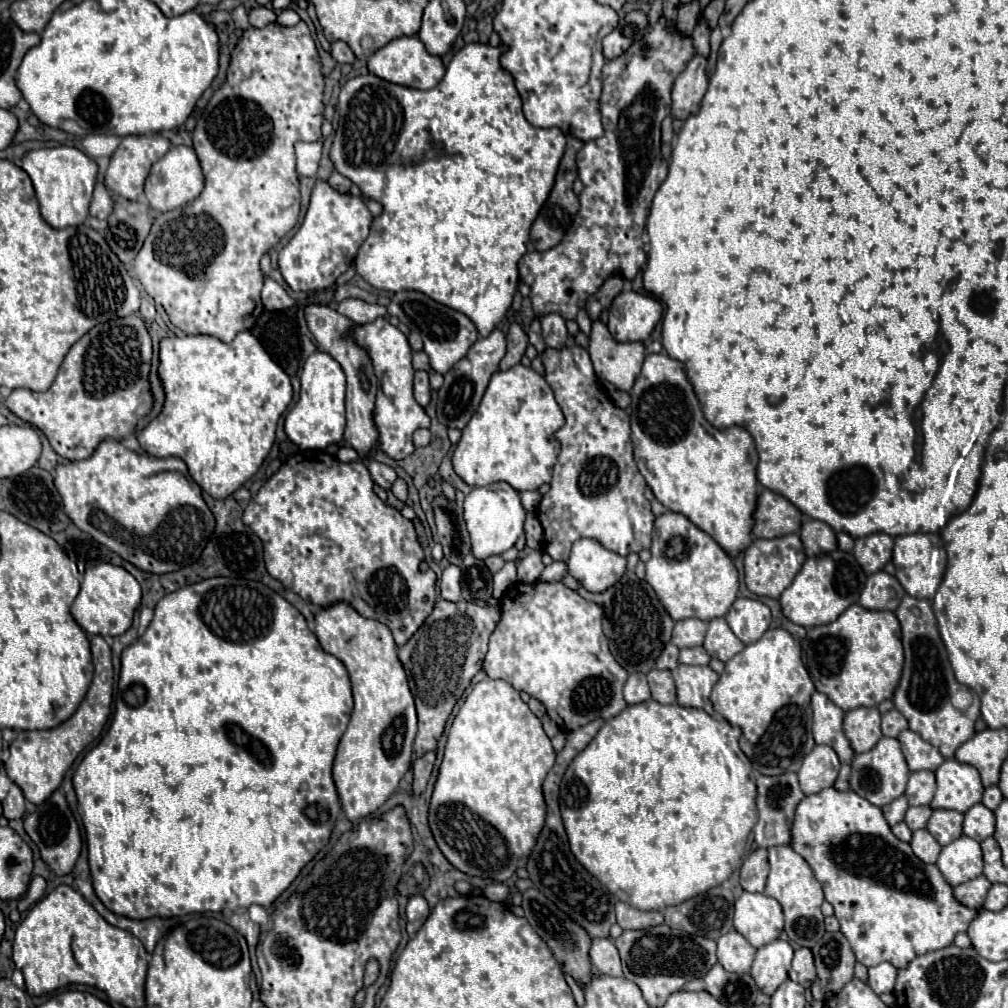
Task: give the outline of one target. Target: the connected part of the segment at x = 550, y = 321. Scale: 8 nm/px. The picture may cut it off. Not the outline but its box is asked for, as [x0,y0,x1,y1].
[541,314,567,350]

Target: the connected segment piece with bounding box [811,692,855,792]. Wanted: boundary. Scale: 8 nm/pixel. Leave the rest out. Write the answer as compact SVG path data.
M815 692L811 698L811 708L813 708L813 736L817 744L827 744L831 746L839 760L841 760L841 770L839 776L833 784L835 790L851 790L849 788L849 772L851 772L851 760L855 756L845 732L843 732L843 716L845 712L837 708L825 694Z

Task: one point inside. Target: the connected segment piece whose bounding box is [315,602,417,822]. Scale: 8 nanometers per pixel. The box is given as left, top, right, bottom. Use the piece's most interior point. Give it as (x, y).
(376, 750)

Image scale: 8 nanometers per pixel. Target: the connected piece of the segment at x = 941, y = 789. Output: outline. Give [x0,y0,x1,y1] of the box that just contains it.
[931,758,983,814]

